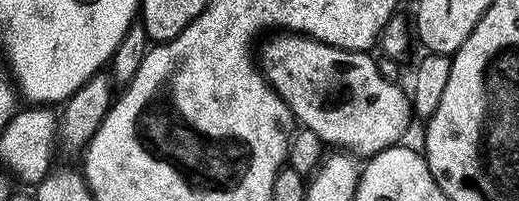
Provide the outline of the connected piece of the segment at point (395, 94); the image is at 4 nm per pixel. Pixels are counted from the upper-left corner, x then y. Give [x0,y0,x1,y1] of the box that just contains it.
[259,33,411,157]

